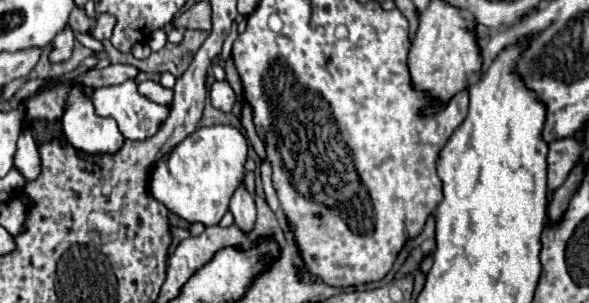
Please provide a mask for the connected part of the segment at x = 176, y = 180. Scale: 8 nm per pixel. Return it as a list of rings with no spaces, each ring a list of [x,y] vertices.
[[[234,126],[198,128],[184,138],[166,158],[166,154],[152,166],[148,178],[148,192],[162,202],[170,212],[186,222],[202,222],[204,226],[218,224],[228,212],[232,190],[244,178],[244,162],[248,158],[246,138]]]

